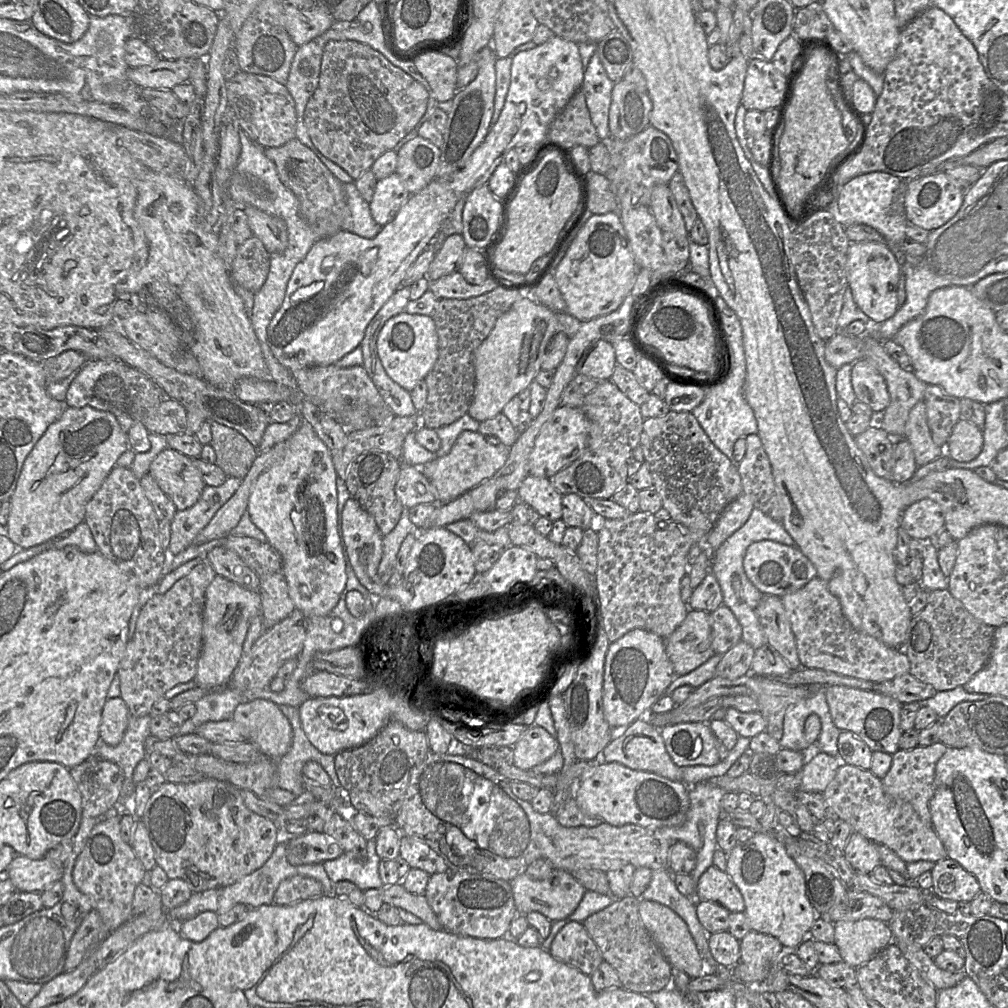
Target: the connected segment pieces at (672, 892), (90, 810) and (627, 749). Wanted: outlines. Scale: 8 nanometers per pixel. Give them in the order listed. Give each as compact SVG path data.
M669 869L652 870L651 881L639 899L661 903L678 914L687 924L701 958L704 960L704 974L719 972L721 965L712 957L708 945L708 934L697 917L696 900L678 891Z
M91 757L69 770L81 794L82 817L95 818L117 806L123 785L117 764Z
M646 717L635 720L621 736L611 740L603 749L602 757L605 762L618 762L633 770L655 773L674 782L682 781L681 767L668 754L660 729L653 726Z

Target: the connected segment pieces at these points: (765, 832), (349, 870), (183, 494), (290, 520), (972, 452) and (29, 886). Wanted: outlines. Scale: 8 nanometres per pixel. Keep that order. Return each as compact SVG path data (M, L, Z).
M766 801L764 814L759 819L761 831L756 832L751 839L738 843L727 854L725 873L731 878L743 896L745 904L744 914L751 931L768 934L777 938L784 948L797 949L804 941L804 937L810 934L810 929L817 917L817 913L807 898L803 871L787 854L784 845L774 837L774 830L779 827L777 822L777 813L779 811L773 802Z
M371 839L366 844L367 858L365 861L358 861L346 854L324 861L323 867L333 884L340 881L350 881L359 889L383 889L383 883L378 872L380 858L376 853L376 841Z
M168 447L153 460L148 473L179 511L196 504L205 487L192 459Z
M303 420L297 431L285 442L285 456L280 463L258 478L250 494L247 511L252 522L266 535L267 542L281 556L282 573L296 609L301 610L305 616L323 616L337 605L347 582L337 530L338 476L330 450L309 422Z
M960 419L953 427L944 452L954 461L970 462L981 452L983 433L973 423Z
M15 855L6 874L17 892L41 893L61 880L64 865L56 865L46 857L33 860L26 856Z

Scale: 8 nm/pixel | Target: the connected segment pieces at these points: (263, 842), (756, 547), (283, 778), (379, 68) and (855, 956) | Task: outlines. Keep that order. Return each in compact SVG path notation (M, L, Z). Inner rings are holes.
M207 778L196 783L179 784L165 782L152 794L147 802L143 817L141 819L148 830L151 843L154 848L156 865L161 867L168 879L181 879L187 883L192 893L204 892L209 889L225 887L237 882L239 879L251 874L260 867L271 856L275 846L280 842L281 829L267 818L250 811L244 804L241 790L228 782Z
M771 540L752 543L746 550L743 567L748 579L760 592L779 597L796 592L817 576L815 566L798 547Z
M279 705L292 727L292 743L289 751L277 760L277 788L287 790L296 797L305 791L303 766L308 761L319 763L329 775L332 786L341 790L335 771L335 755L323 754L307 738L300 720L298 707Z
M353 40L330 41L324 48L319 85L310 97L305 109L305 124L315 147L328 159L343 168L353 179L357 180L364 172L370 170L374 162L385 152L393 150L397 143L415 127L427 110L428 93L426 89L402 69L391 64L385 56L367 44Z
M873 918L835 922L834 932L834 944L842 960L854 968L867 963L893 941L889 924Z

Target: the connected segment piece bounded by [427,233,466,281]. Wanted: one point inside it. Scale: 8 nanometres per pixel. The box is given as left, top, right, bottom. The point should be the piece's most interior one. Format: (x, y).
(448, 259)

